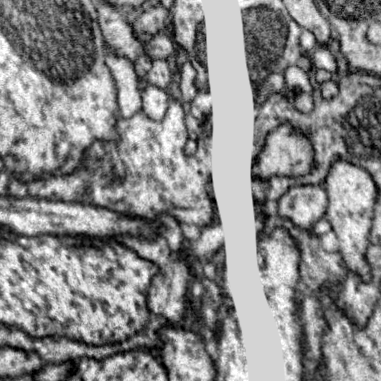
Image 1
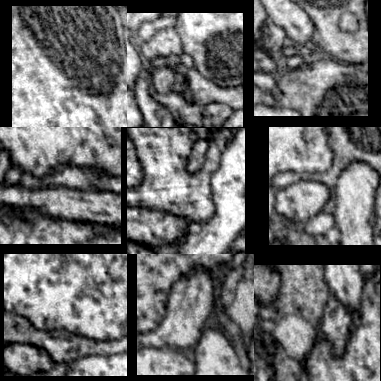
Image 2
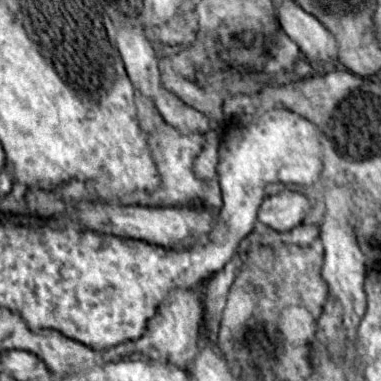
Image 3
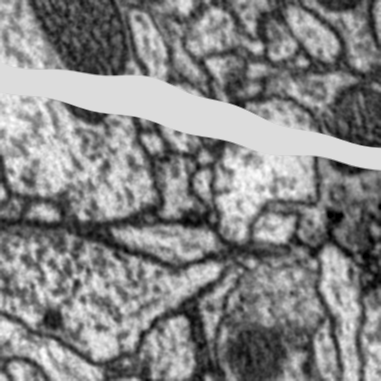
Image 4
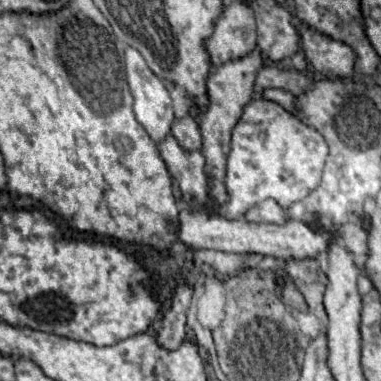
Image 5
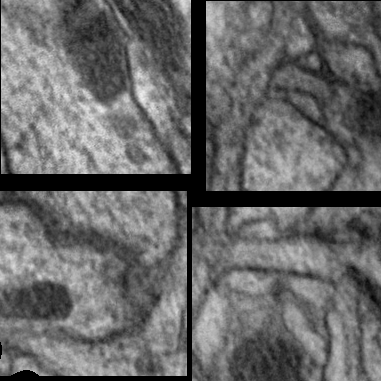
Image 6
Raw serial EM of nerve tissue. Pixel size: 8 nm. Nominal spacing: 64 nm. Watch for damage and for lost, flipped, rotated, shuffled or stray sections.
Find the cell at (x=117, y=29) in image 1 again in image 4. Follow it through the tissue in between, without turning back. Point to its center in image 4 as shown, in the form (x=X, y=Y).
(x=151, y=50)

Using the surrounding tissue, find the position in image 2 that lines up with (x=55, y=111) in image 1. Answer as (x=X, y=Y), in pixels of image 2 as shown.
(x=80, y=114)

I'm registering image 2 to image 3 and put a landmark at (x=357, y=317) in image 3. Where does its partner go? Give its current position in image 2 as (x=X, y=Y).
(x=356, y=327)

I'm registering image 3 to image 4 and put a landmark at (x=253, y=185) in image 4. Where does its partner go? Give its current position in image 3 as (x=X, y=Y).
(x=258, y=168)

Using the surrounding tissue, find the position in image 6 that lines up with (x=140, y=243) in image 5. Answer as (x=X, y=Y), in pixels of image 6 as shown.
(x=136, y=237)

